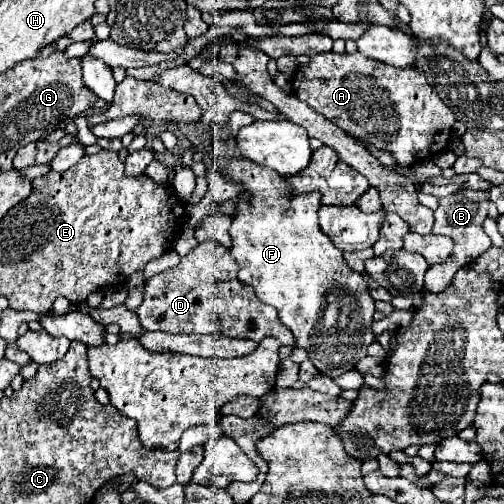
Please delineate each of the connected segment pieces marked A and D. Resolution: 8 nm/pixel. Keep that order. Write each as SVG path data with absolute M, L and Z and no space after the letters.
M319 53L311 59L309 65L299 67L293 77L293 89L301 101L323 113L327 119L335 121L335 125L339 125L339 129L343 129L351 137L363 139L367 145L391 153L397 161L397 167L411 167L413 163L443 151L453 137L453 111L437 97L433 87L427 85L423 73L413 67L391 67L381 61L371 61L361 53Z
M217 241L201 243L195 251L181 257L181 263L177 267L151 277L145 283L145 299L137 309L141 327L151 329L151 331L167 331L167 333L213 333L213 331L219 331L219 333L225 333L227 337L251 339L255 343L259 343L265 337L275 337L275 339L279 339L281 345L295 345L291 331L279 321L275 309L271 309L269 305L263 305L255 297L255 293L251 293L251 289L247 289L247 285L239 283L239 279L235 279L235 277L231 277L229 281L217 281L217 263L223 259L225 253L227 251Z

